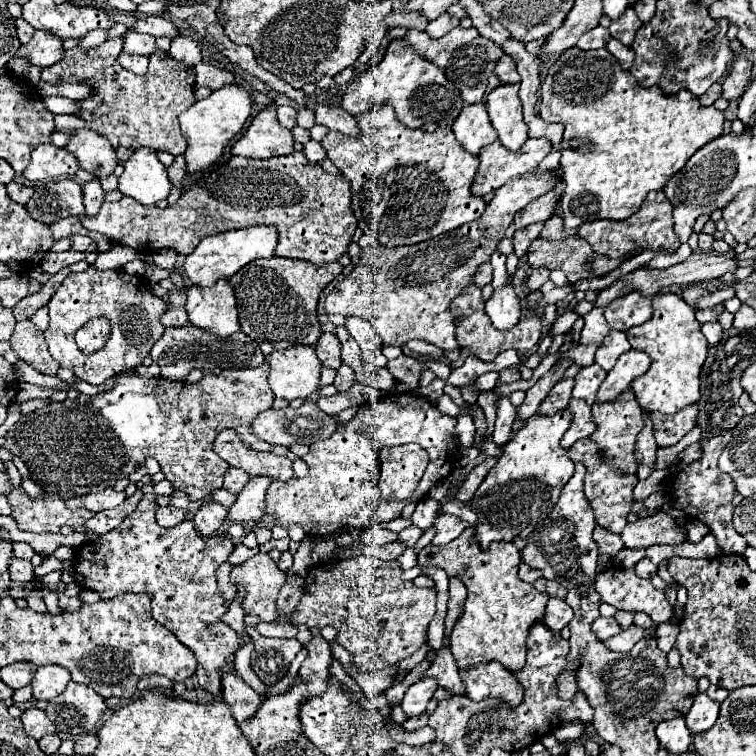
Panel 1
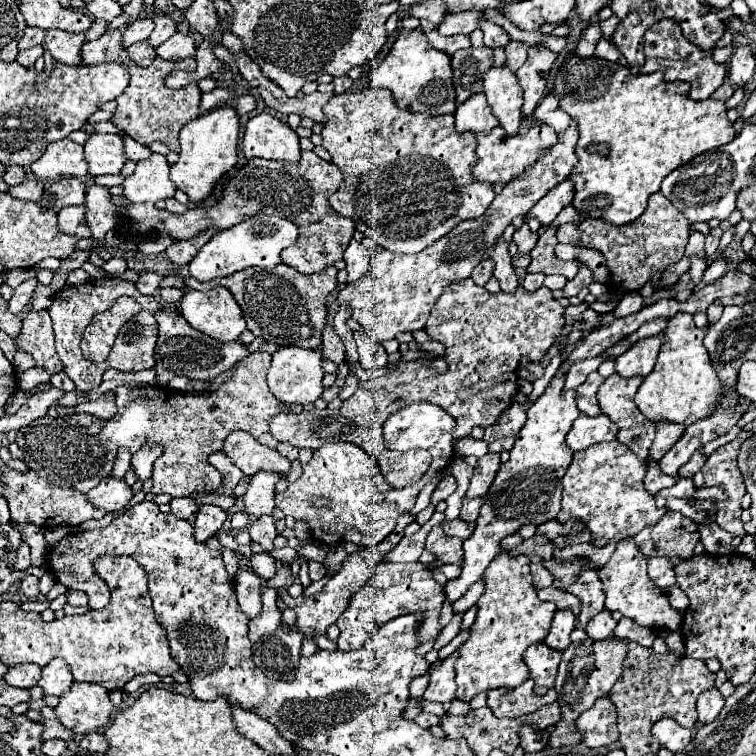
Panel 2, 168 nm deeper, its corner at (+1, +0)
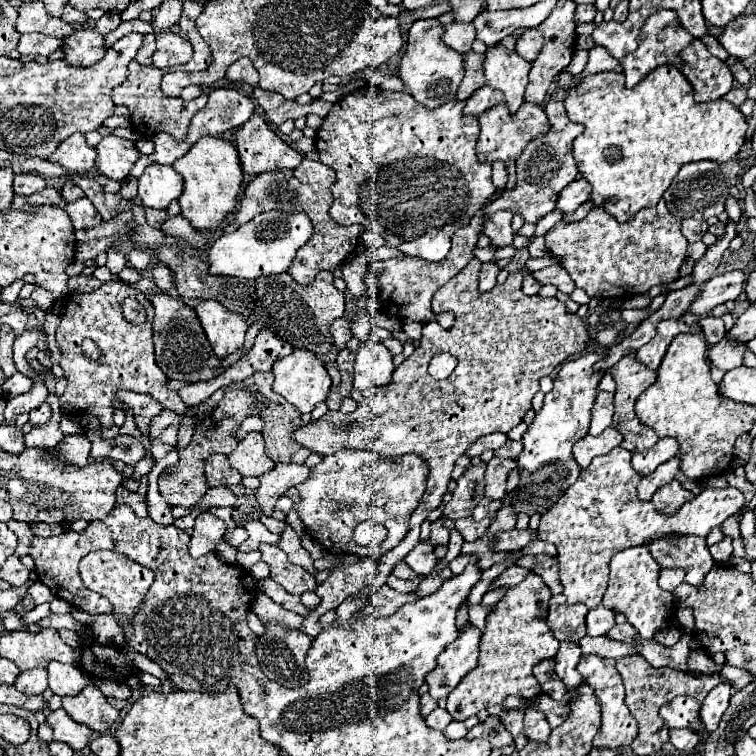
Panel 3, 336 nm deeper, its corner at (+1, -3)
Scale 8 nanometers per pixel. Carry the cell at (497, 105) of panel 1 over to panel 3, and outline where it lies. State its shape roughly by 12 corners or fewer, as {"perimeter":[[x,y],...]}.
{"perimeter":[[498,44],[486,50],[488,86],[510,114],[524,102],[530,62]]}

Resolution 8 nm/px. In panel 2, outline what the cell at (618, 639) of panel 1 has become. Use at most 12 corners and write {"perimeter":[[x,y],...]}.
{"perimeter":[[586,639],[562,653],[562,719],[546,747],[582,743],[576,719],[622,673],[628,641]]}

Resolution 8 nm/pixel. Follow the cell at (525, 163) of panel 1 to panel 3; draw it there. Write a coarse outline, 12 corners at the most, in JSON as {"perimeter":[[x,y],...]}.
{"perimeter":[[506,104],[482,116],[476,156],[484,164],[518,160],[550,130],[542,106]]}

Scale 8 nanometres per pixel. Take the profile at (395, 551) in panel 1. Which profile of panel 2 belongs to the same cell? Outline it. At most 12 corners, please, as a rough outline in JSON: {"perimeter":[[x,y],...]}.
{"perimeter":[[444,513],[432,519],[412,537],[402,541],[384,561],[418,561],[430,529],[444,521]]}

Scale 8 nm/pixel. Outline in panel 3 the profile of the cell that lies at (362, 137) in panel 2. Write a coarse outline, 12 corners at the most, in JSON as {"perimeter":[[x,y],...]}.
{"perimeter":[[376,86],[316,134],[332,220],[444,260],[496,192],[464,102]]}

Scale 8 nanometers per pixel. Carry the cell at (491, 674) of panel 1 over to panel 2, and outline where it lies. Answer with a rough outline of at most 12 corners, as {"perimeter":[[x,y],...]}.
{"perimeter":[[534,681],[488,691],[496,717],[522,717],[554,703],[556,691],[534,693]]}

